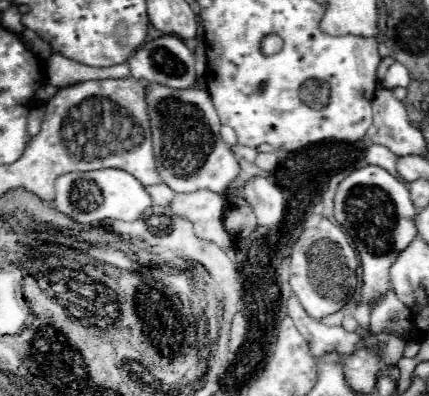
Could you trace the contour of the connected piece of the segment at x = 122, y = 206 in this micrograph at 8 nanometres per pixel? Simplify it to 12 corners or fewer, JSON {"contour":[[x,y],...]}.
{"contour":[[118,168],[70,172],[54,206],[82,224],[138,220],[146,188]]}

